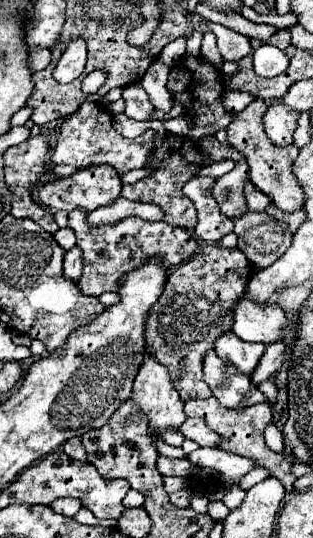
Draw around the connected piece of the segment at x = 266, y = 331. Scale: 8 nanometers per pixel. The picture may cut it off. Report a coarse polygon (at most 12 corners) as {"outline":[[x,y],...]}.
{"outline":[[245,294],[233,306],[233,332],[271,344],[287,326],[281,306],[257,306]]}

